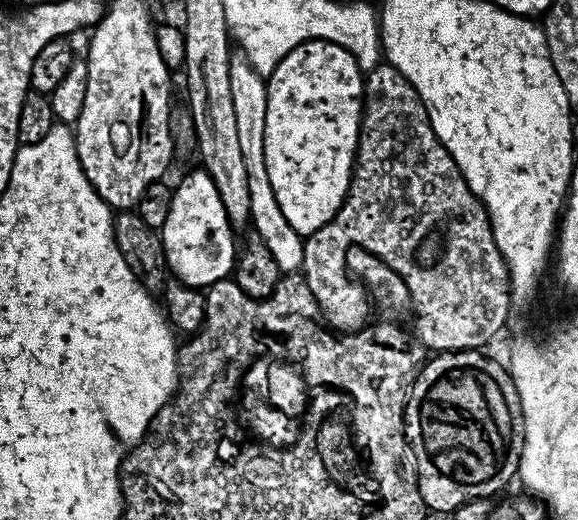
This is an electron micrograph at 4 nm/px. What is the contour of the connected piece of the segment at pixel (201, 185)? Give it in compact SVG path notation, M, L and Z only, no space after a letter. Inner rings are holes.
M197 167L179 186L174 186L171 194L169 215L161 230L168 270L184 285L200 291L218 281L228 280L233 273L231 244L234 236L213 179L203 167Z

